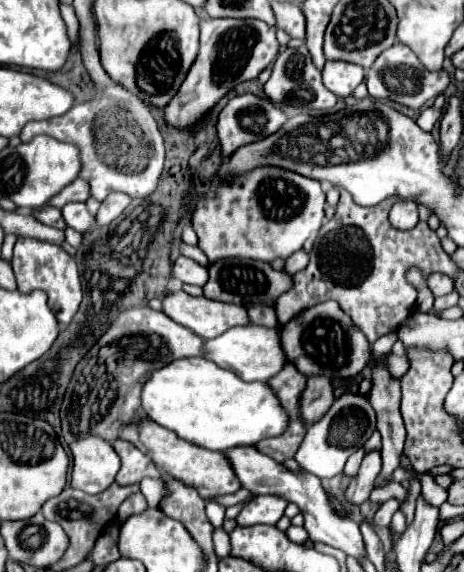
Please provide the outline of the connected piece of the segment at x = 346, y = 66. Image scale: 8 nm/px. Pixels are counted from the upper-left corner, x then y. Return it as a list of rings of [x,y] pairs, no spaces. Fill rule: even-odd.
[[[325,63],[323,67],[323,85],[337,97],[349,97],[363,77],[363,67],[351,63]]]

